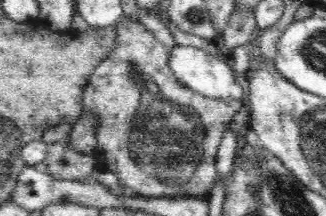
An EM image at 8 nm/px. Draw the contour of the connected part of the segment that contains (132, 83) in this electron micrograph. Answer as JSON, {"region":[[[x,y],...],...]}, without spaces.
{"region":[[[122,16],[119,22],[115,24],[116,41],[112,47],[111,53],[108,54],[103,61],[100,61],[93,70],[90,80],[87,81],[85,92],[82,97],[82,113],[96,113],[96,123],[98,126],[94,127],[94,134],[96,135],[97,145],[91,152],[96,159],[97,170],[99,172],[111,172],[117,175],[119,183],[123,184],[128,191],[133,191],[141,197],[149,198],[207,198],[214,187],[219,174],[216,171],[215,159],[217,157],[217,149],[225,135],[225,129],[231,123],[233,115],[242,108],[242,100],[219,101],[215,99],[206,99],[193,92],[187,85],[181,83],[178,78],[174,76],[174,72],[170,68],[170,49],[161,43],[146,26],[137,19]]]}

